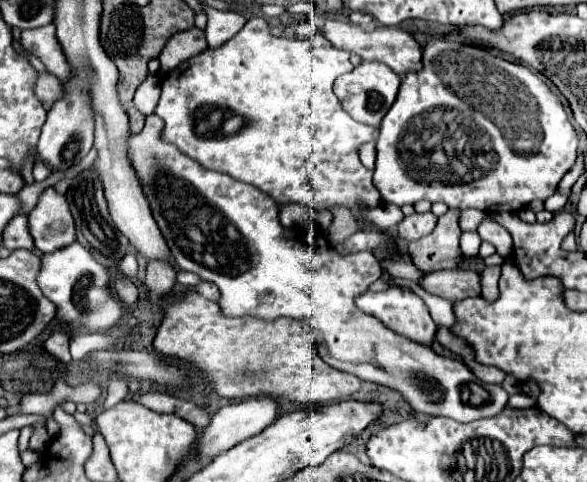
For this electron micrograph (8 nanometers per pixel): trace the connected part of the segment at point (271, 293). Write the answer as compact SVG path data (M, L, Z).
M157 114L147 116L145 126L139 134L129 132L127 156L141 182L153 218L169 244L173 260L181 270L195 272L201 278L217 284L221 292L219 306L225 316L257 316L265 320L287 316L295 320L307 320L317 340L319 356L325 358L327 364L337 370L349 372L361 380L389 386L391 390L399 392L415 412L421 414L445 416L457 422L471 422L477 418L495 416L505 408L509 394L501 386L487 388L491 398L483 406L471 406L467 400L463 400L463 390L471 382L481 382L465 364L447 356L439 356L431 350L431 346L423 346L405 336L399 336L375 318L357 310L355 298L363 294L363 290L369 288L383 274L383 270L379 270L377 258L371 252L341 256L333 252L333 248L329 248L327 240L317 227L312 230L314 236L308 237L308 243L301 242L304 234L302 230L285 229L279 224L279 208L267 194L231 178L229 174L205 170L199 162L177 150L177 146L165 142L161 138L161 130L163 120Z

